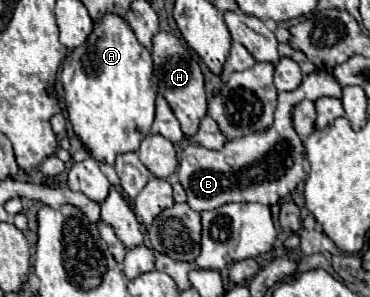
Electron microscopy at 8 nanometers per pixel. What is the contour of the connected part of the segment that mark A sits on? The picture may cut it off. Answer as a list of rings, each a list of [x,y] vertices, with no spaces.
[[[102,17],[102,21],[96,23],[92,35],[86,39],[84,45],[70,51],[70,55],[62,63],[60,81],[64,87],[64,103],[68,109],[68,119],[72,123],[72,129],[76,137],[82,141],[82,145],[88,147],[88,153],[98,163],[114,165],[118,155],[138,151],[140,141],[150,133],[150,125],[154,121],[154,101],[156,91],[152,89],[152,59],[150,51],[144,49],[136,37],[134,31],[126,25],[122,17]]]

